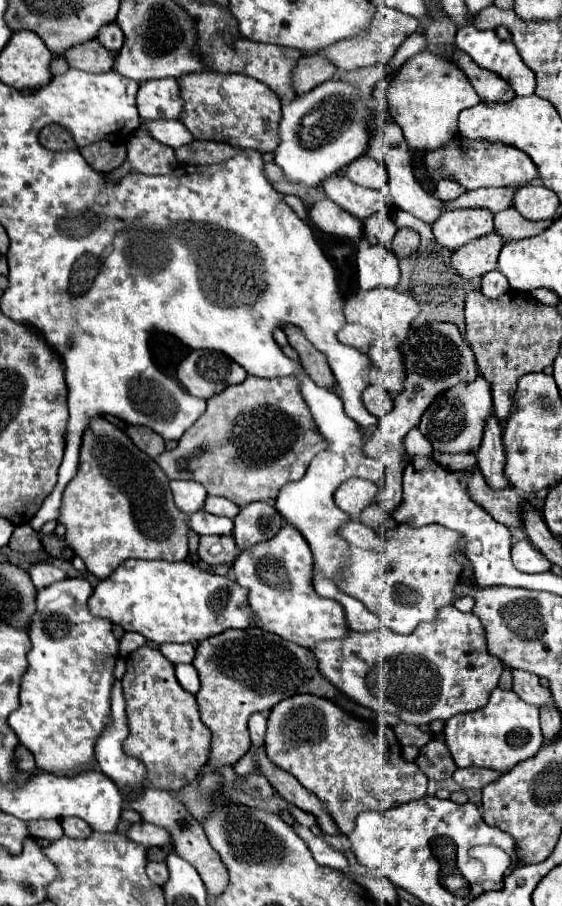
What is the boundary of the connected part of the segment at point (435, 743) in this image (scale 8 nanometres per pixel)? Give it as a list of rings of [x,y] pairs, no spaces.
[[[433,739],[431,743],[427,743],[419,757],[415,759],[415,763],[419,765],[419,769],[429,777],[429,779],[435,779],[435,781],[441,781],[441,779],[449,779],[457,765],[453,763],[451,759],[451,753],[447,749],[447,745],[443,743],[443,739]]]

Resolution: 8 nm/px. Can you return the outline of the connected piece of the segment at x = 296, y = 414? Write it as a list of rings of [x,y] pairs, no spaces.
[[[247,375],[243,383],[231,385],[207,399],[207,411],[201,415],[201,419],[185,431],[175,449],[155,457],[155,463],[163,467],[163,473],[169,479],[193,479],[201,483],[209,495],[223,495],[239,507],[245,507],[253,501],[273,503],[279,489],[289,481],[299,481],[305,475],[311,459],[325,447],[327,441],[317,431],[313,415],[301,395],[299,379],[295,375],[277,379]]]

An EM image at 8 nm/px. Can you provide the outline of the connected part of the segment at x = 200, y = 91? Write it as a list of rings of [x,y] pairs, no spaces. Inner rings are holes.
[[[213,71],[183,75],[177,81],[183,99],[181,123],[195,139],[223,141],[243,149],[257,149],[261,153],[277,149],[281,101],[267,85],[241,73],[219,75]]]

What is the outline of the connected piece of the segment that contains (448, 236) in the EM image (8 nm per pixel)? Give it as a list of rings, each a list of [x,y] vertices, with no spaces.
[[[449,209],[433,223],[435,239],[449,249],[457,249],[471,239],[479,239],[493,229],[489,209]]]

